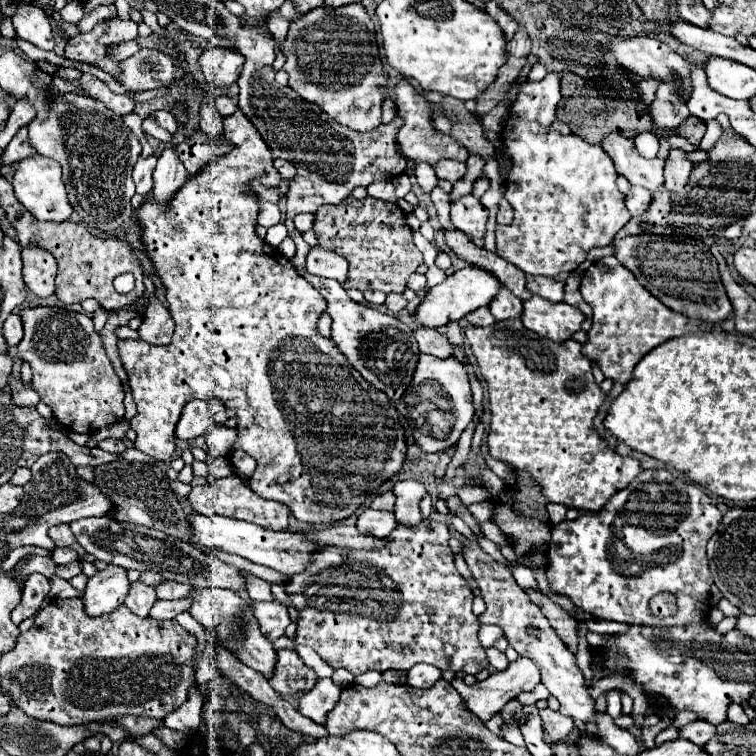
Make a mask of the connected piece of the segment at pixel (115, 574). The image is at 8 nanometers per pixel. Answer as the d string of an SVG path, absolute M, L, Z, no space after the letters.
M107 566L101 574L89 578L85 594L83 594L83 604L85 604L85 614L91 618L111 614L117 610L127 592L129 592L131 582L127 580L125 568L119 566Z

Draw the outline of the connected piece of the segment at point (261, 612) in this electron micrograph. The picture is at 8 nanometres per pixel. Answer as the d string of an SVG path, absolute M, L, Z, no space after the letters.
M253 602L253 614L269 642L283 636L285 628L291 624L287 608L279 602Z

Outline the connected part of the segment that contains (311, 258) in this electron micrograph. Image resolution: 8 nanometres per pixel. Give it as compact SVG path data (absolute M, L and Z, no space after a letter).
M313 246L307 254L307 270L315 276L333 278L339 284L345 284L349 266L347 266L345 258L341 258L339 254L323 250L321 246Z

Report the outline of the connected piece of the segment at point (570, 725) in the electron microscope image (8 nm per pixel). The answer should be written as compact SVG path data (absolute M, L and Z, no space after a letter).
M543 708L543 710L539 710L539 716L543 720L545 742L547 744L555 744L555 742L567 738L575 728L575 722L569 716L563 716L559 710Z

